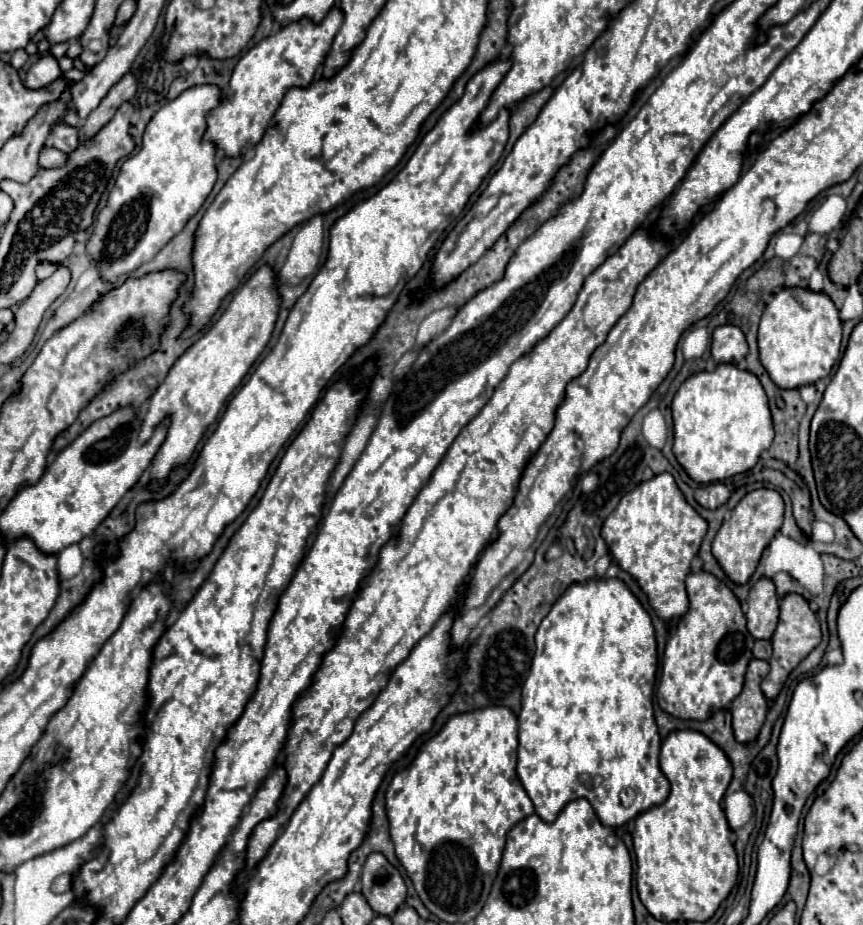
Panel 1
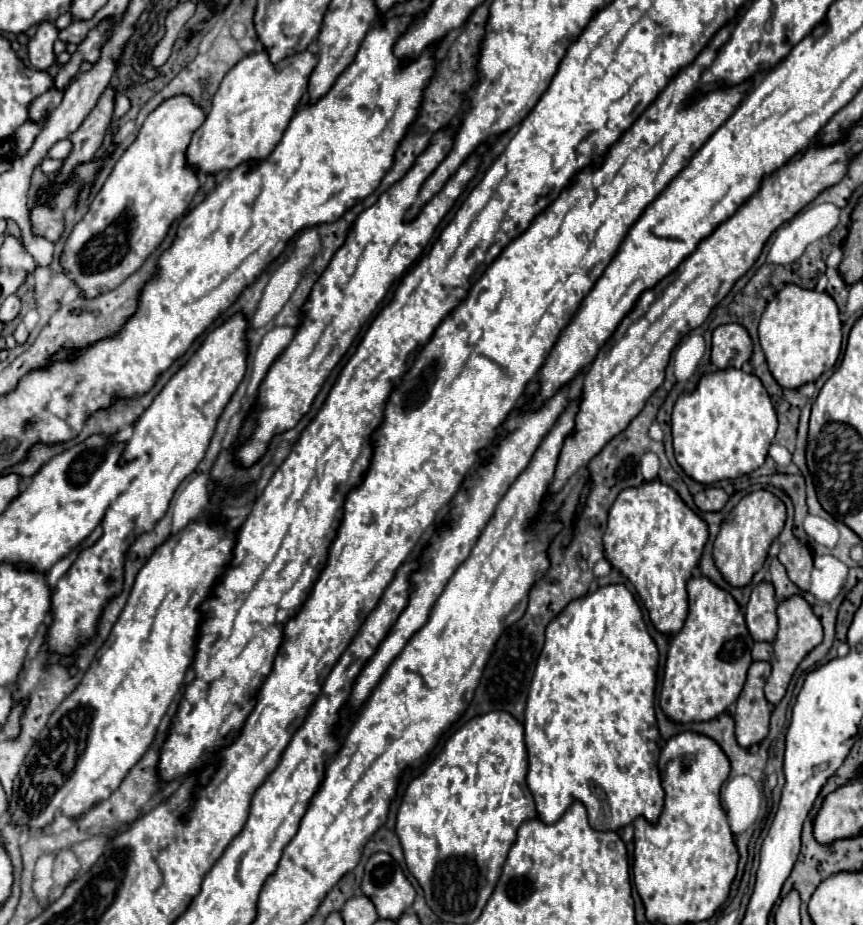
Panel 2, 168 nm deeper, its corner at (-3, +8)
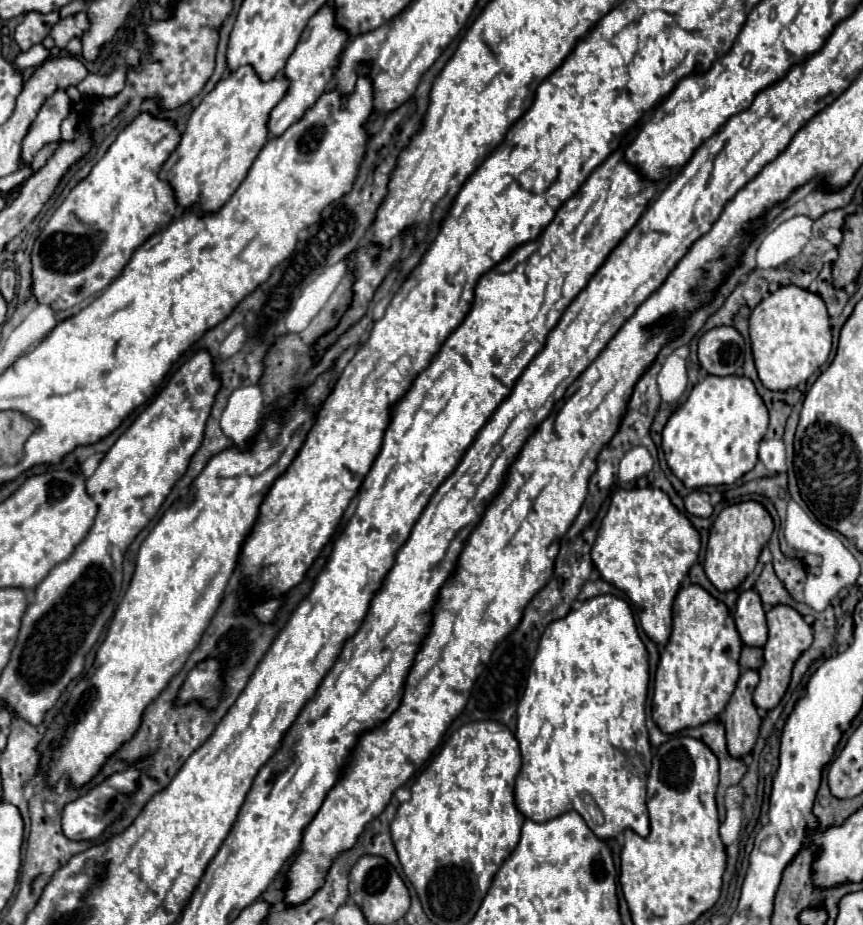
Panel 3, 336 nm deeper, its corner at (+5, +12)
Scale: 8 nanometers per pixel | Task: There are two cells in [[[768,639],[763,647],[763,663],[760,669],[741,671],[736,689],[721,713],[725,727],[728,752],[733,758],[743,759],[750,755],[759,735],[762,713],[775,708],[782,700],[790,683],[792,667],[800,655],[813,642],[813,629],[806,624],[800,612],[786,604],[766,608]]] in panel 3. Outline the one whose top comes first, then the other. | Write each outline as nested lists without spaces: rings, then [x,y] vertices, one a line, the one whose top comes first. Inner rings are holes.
[[[778,604],[766,608],[768,639],[763,647],[763,663],[760,669],[759,682],[753,692],[753,701],[757,709],[764,713],[775,708],[782,700],[790,683],[792,667],[800,655],[808,649],[813,642],[813,629],[806,624],[800,612],[786,604]]]
[[[742,670],[736,689],[721,713],[728,752],[733,758],[743,759],[745,755],[750,755],[757,742],[763,715],[753,701],[758,682],[757,670]]]

